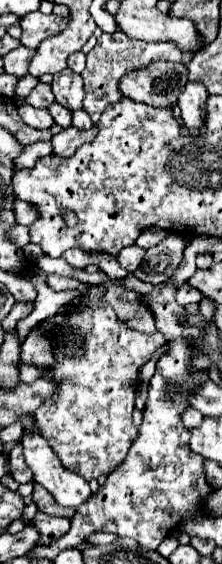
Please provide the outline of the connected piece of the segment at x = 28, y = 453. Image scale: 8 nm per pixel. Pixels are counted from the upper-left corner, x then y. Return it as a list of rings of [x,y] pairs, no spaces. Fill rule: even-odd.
[[[36,424],[24,428],[22,446],[24,446],[24,460],[26,460],[26,464],[28,464],[28,468],[32,470],[32,476],[34,476],[32,480],[34,480],[36,484],[44,486],[44,488],[54,496],[54,500],[56,500],[58,504],[78,508],[84,500],[88,500],[88,496],[92,494],[90,486],[88,486],[89,483],[84,480],[80,474],[68,472],[68,470],[60,464],[58,456],[52,452],[50,444],[48,444],[46,438],[40,434],[40,430],[38,430]]]

